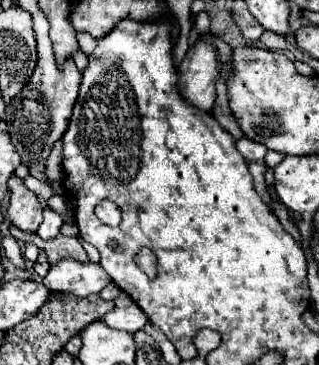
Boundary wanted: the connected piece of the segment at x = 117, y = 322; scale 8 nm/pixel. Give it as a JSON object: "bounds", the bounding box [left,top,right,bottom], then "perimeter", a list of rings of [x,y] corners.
{"bounds":[102,304,148,334],"perimeter":[[[130,304],[126,308],[114,308],[110,314],[106,314],[102,318],[102,322],[106,326],[110,326],[110,328],[134,334],[136,330],[144,328],[144,324],[148,322],[148,318],[146,318],[146,314],[136,304]]]}

